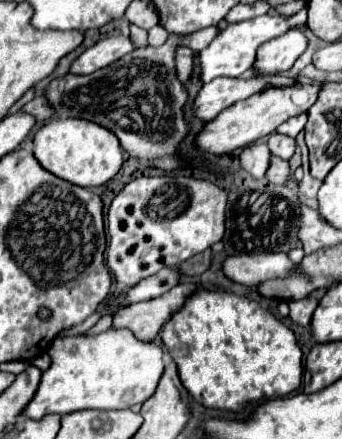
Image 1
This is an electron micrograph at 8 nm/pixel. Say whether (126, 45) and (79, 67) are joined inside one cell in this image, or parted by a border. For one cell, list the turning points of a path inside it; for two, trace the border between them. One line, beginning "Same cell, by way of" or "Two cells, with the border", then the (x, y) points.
Same cell, by way of (102, 48)

